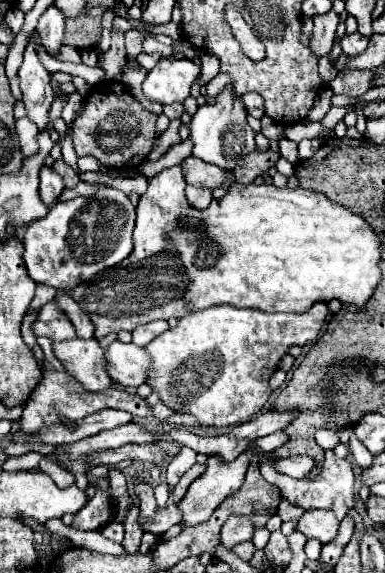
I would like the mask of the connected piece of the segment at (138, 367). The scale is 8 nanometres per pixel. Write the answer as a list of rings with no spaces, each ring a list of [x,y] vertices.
[[[115,340],[107,346],[105,354],[105,370],[113,382],[119,382],[125,388],[137,388],[147,380],[149,360],[145,348],[135,344],[123,344]]]

